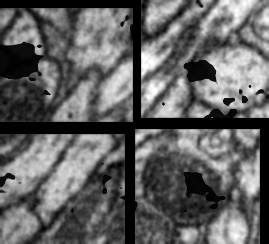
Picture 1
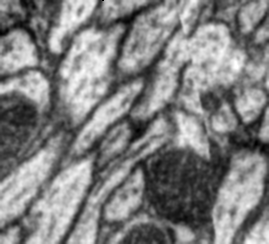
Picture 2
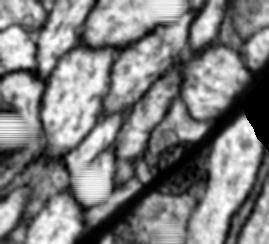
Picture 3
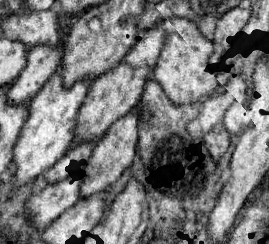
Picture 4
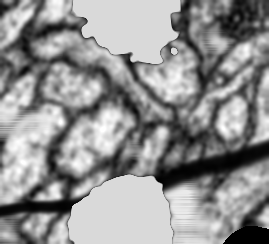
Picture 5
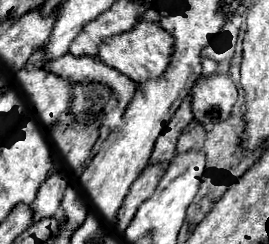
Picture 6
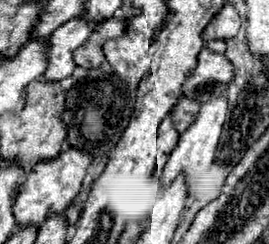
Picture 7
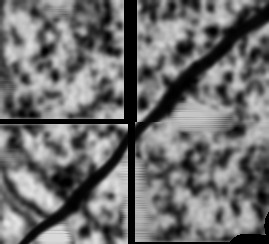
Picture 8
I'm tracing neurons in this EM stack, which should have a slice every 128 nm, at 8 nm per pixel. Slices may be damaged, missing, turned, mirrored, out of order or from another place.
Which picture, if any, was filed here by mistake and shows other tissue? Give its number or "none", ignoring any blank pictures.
8

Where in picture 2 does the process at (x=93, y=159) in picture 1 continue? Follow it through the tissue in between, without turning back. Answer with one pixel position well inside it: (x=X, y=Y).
(x=53, y=215)

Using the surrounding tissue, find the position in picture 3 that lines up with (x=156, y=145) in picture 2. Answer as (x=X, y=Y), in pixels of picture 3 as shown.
(x=166, y=142)

